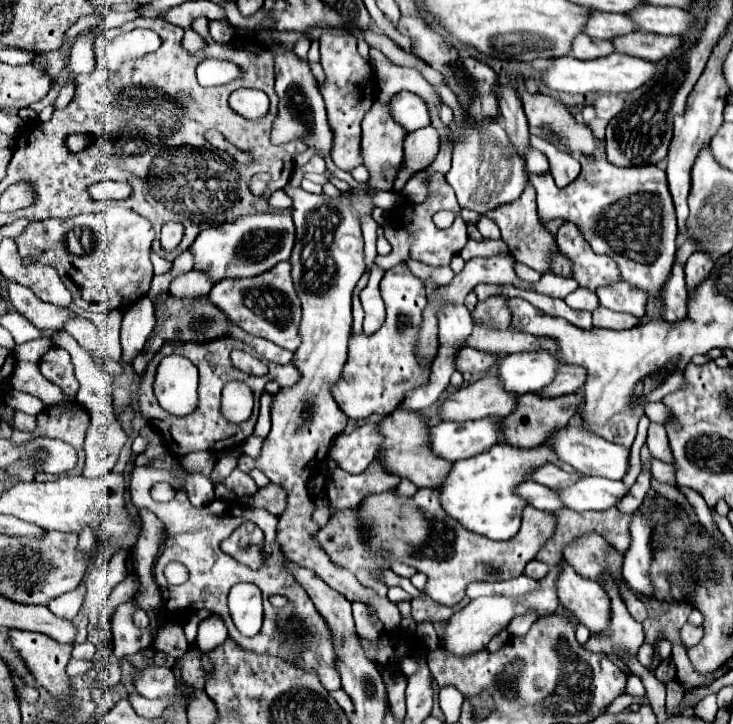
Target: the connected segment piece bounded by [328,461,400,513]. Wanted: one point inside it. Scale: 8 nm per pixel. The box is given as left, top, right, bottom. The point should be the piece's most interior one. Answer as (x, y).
(345, 491)

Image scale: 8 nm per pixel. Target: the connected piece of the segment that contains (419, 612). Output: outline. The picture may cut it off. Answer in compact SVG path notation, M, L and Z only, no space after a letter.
M422 593L420 597L412 599L412 617L416 623L422 623L422 621L448 621L458 609L462 609L470 602L469 597L464 597L458 605L454 607L448 607L448 605L442 605L438 601L434 601L430 595Z

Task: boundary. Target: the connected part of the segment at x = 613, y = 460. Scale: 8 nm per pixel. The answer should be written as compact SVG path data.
M574 421L568 423L562 429L556 429L548 437L546 445L552 447L552 451L556 453L558 461L570 463L582 475L598 475L598 477L606 477L606 479L622 479L626 469L628 469L628 457L630 457L628 449L622 449L620 445L614 445L614 443L598 437L596 433L588 431L584 425L578 425Z

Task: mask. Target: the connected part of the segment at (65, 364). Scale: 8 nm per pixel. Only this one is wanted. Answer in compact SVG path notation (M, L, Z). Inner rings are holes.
M56 347L50 349L42 359L40 359L40 373L52 381L54 385L58 385L64 393L68 395L76 395L78 391L78 381L74 377L74 367L72 367L72 359L66 353L66 349Z

